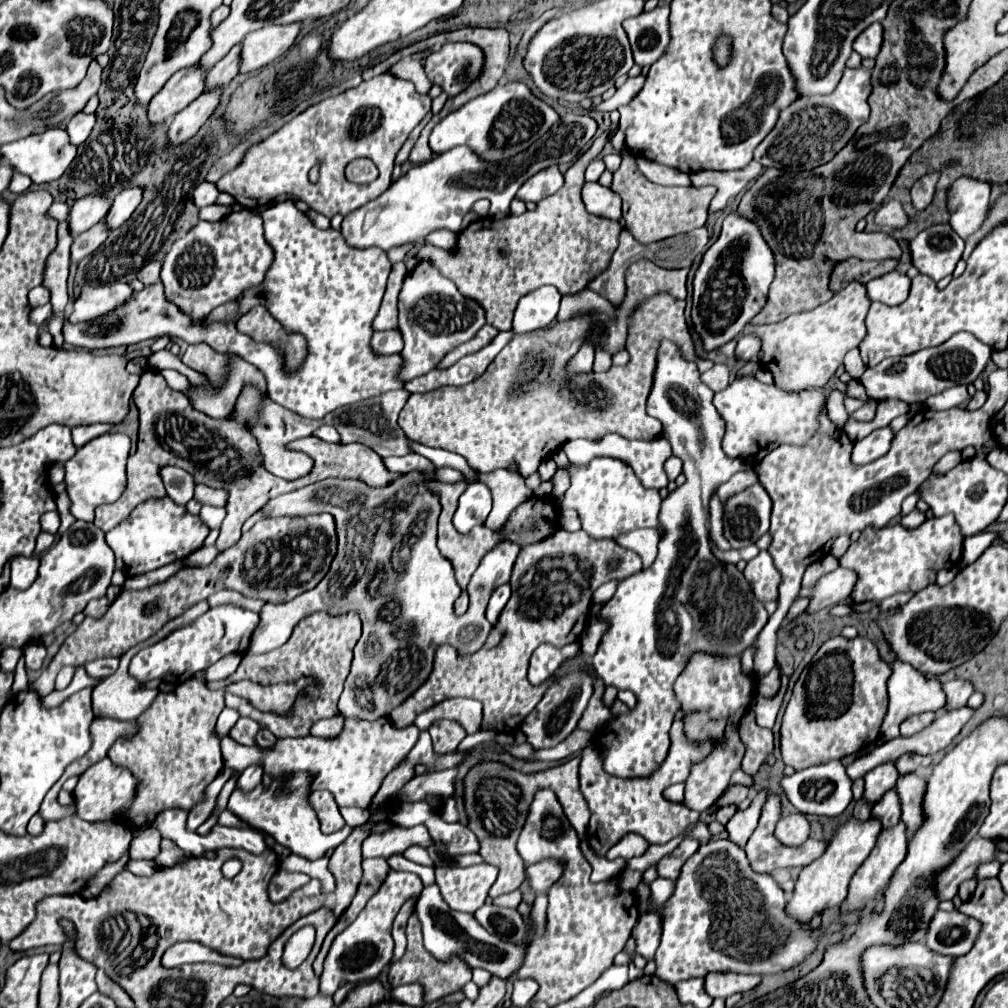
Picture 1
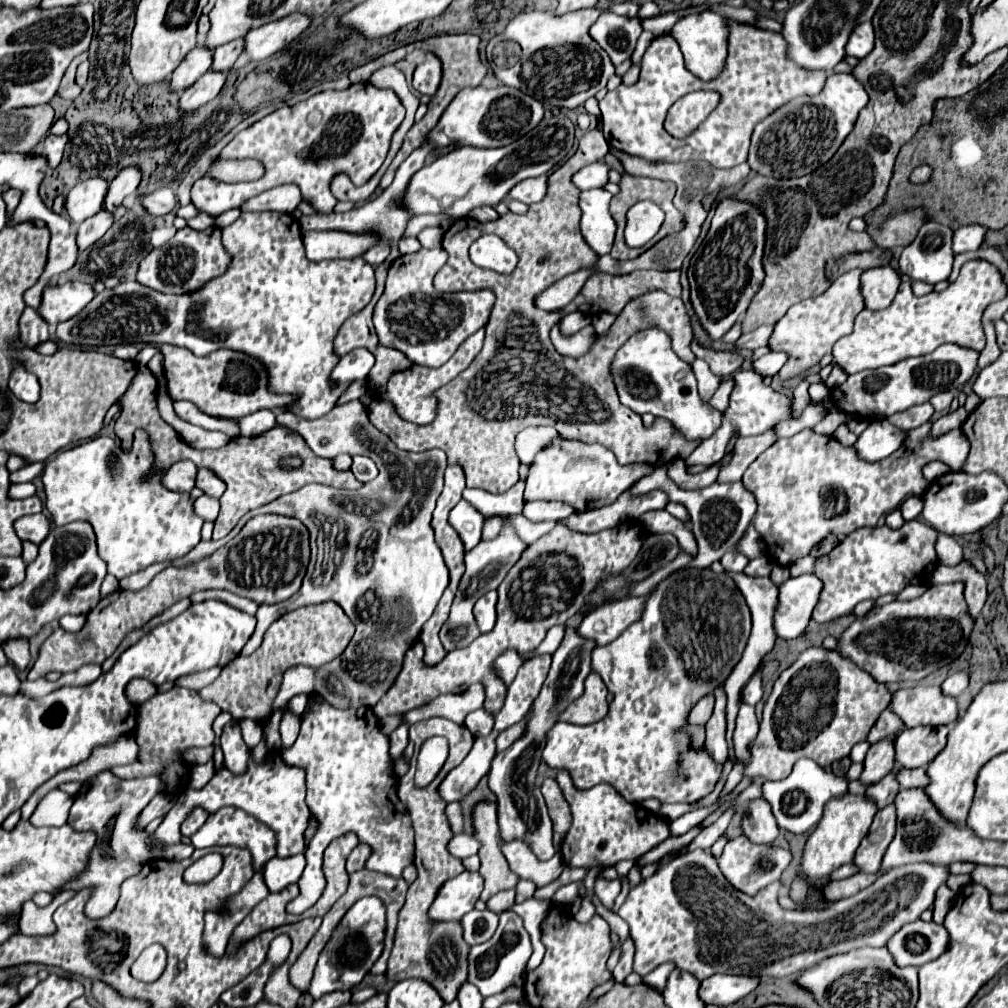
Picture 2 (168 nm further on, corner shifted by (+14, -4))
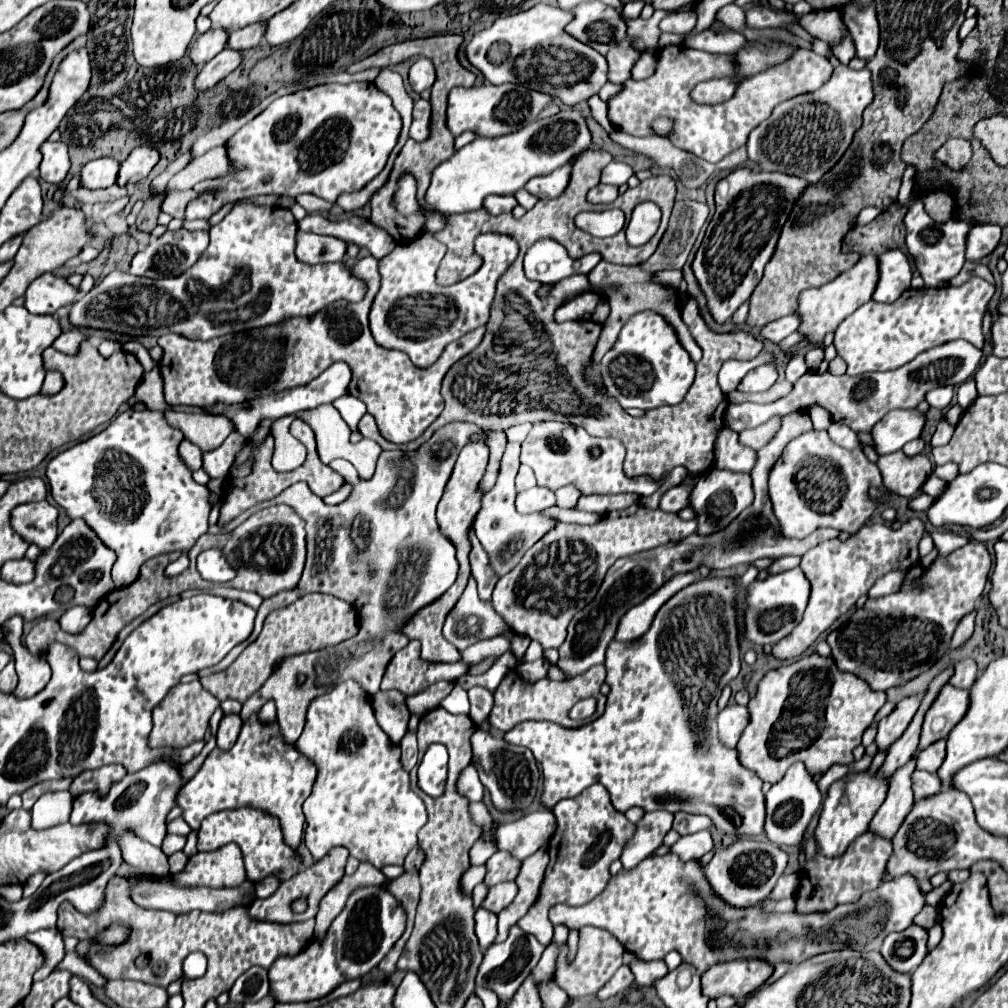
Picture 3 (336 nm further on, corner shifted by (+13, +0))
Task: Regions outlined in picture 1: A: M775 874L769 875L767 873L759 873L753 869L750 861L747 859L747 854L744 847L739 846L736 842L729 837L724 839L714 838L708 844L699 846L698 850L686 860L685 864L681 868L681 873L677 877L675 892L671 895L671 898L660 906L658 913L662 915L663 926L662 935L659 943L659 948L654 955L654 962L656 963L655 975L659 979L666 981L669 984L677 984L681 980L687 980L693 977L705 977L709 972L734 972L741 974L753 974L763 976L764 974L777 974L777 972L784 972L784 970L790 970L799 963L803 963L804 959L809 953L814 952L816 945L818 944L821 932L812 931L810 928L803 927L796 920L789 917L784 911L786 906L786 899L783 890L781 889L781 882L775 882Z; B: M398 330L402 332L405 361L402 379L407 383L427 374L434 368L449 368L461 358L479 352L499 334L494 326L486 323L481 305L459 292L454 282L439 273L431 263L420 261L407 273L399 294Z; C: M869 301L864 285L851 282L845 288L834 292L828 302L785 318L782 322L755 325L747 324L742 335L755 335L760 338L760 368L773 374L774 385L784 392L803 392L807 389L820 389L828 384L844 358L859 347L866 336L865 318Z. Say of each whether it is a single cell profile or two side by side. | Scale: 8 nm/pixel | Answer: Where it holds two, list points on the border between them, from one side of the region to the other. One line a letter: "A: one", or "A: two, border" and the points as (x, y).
A: one
B: two, border (485, 322), (470, 338), (452, 349), (437, 364), (438, 366)
C: one

